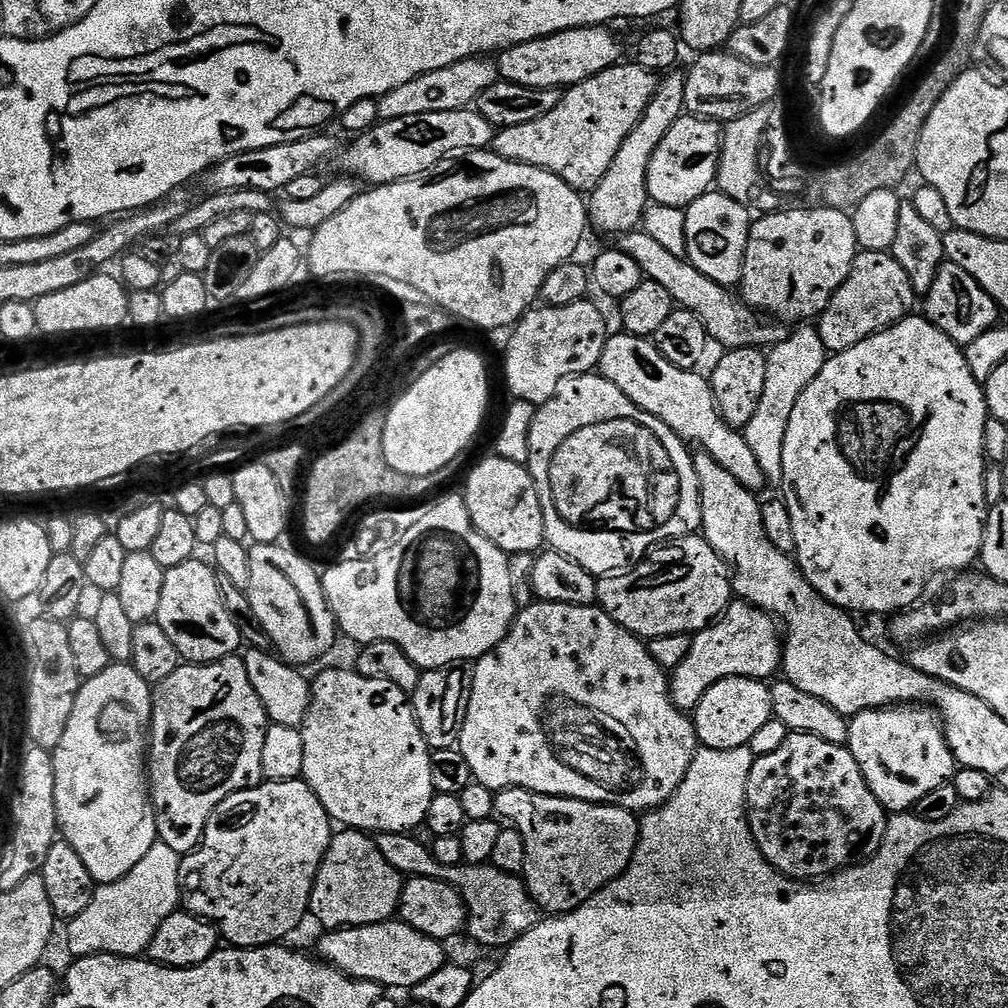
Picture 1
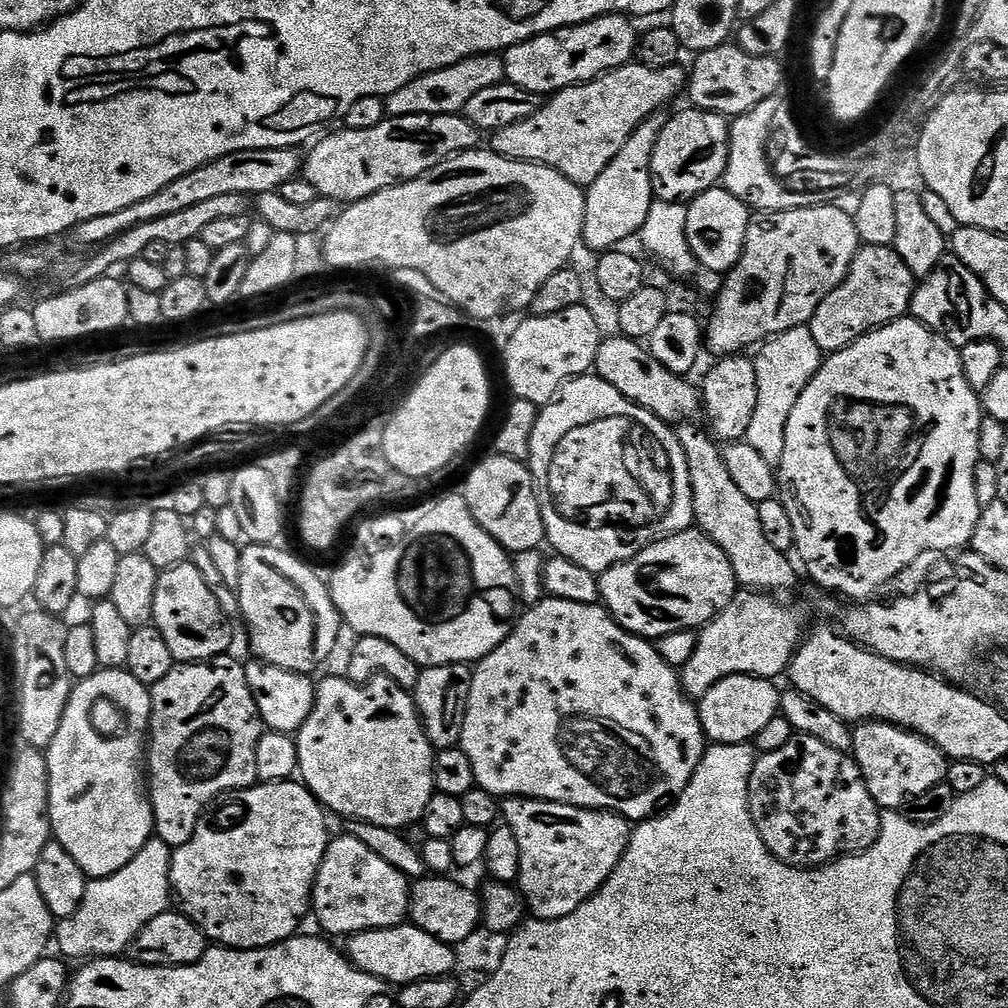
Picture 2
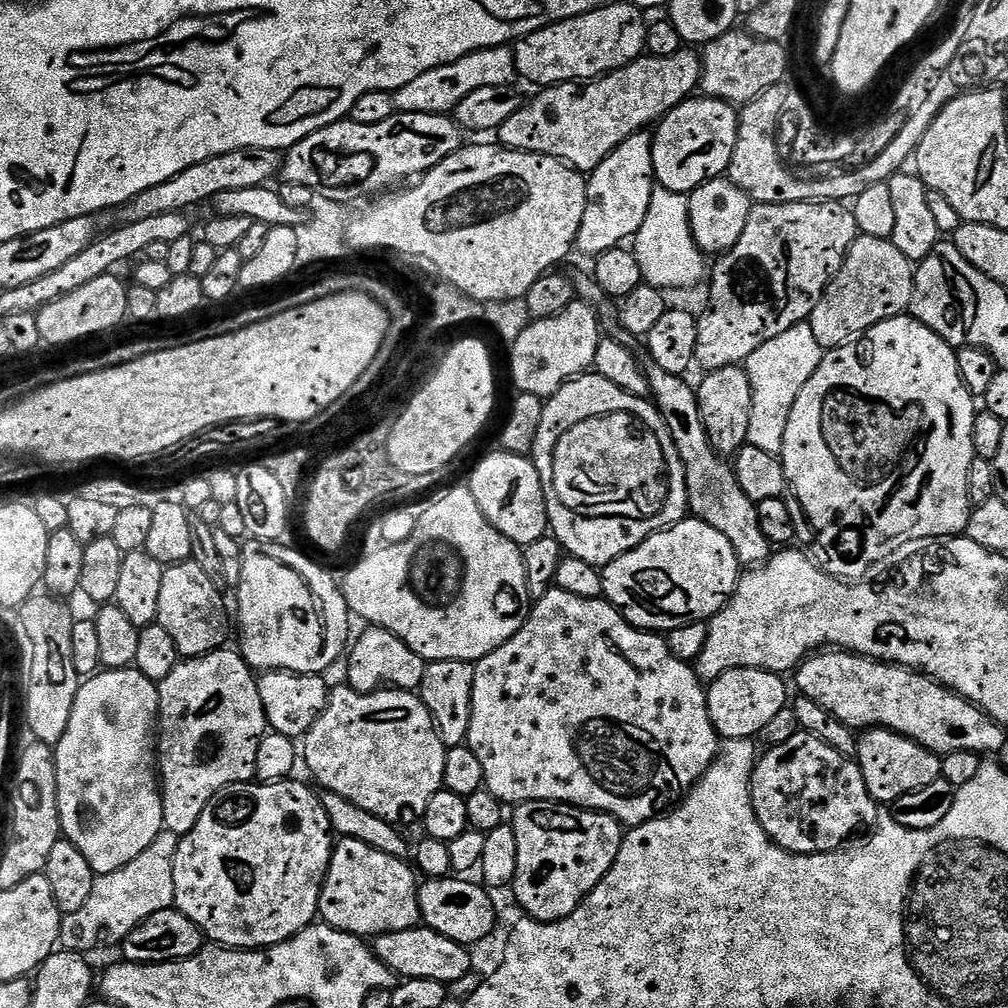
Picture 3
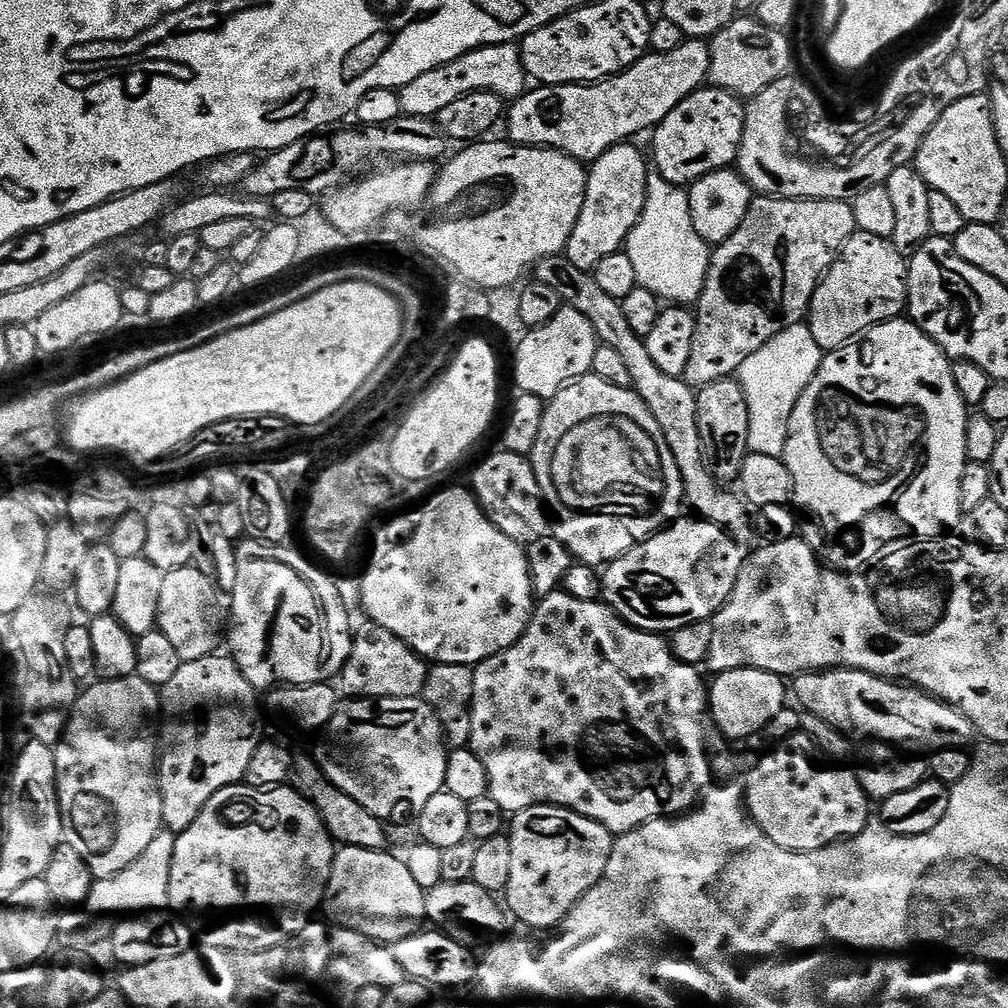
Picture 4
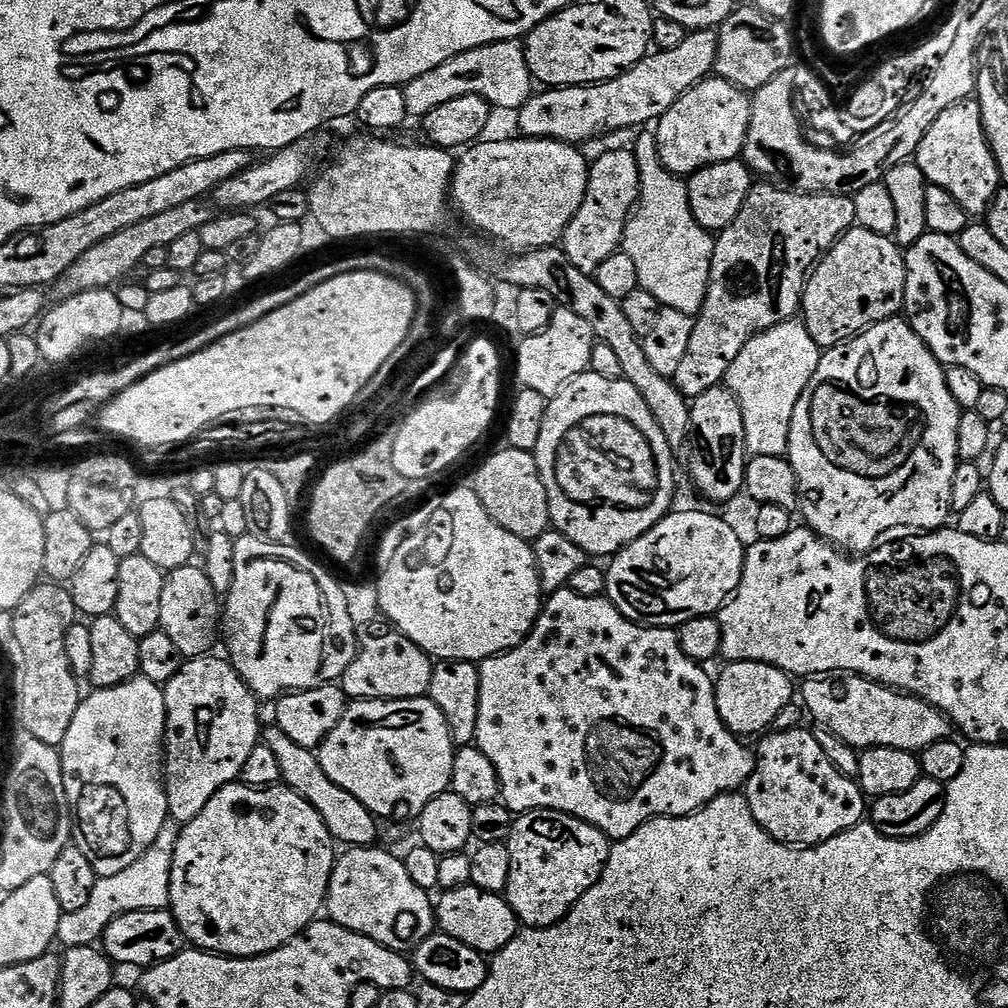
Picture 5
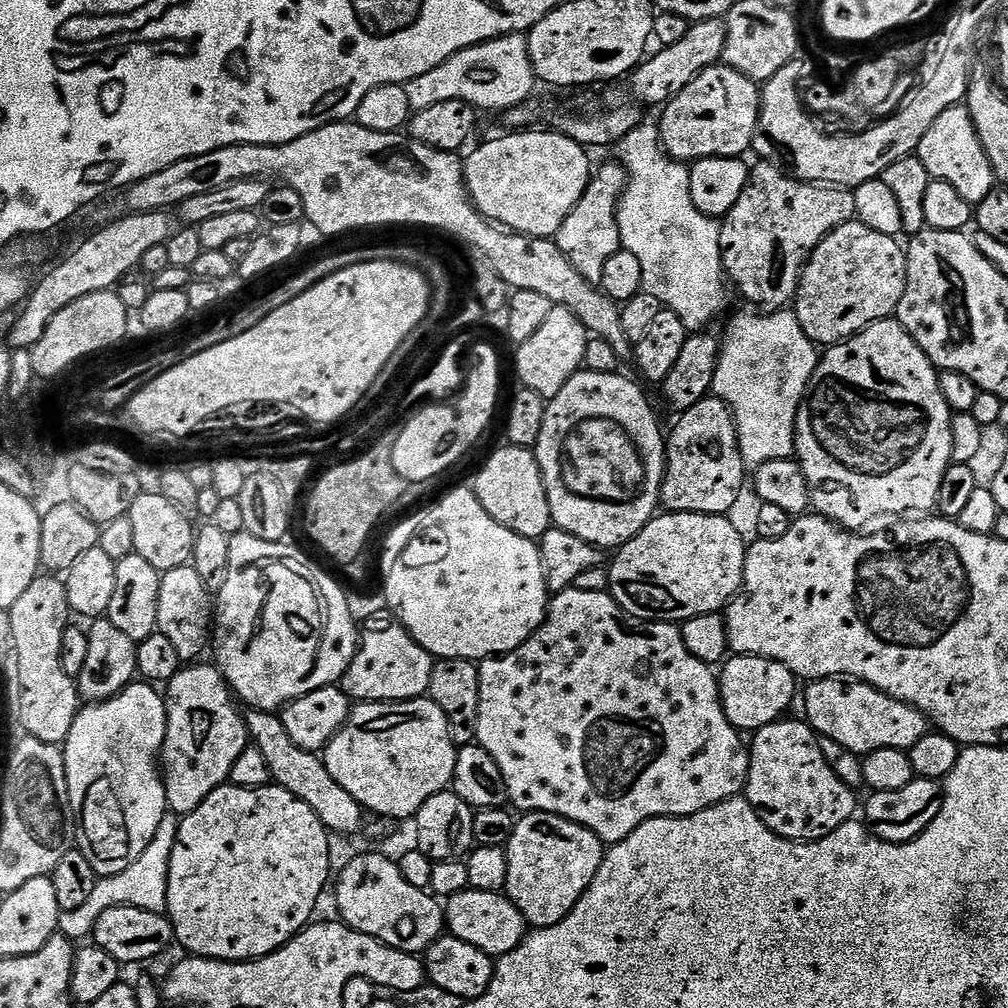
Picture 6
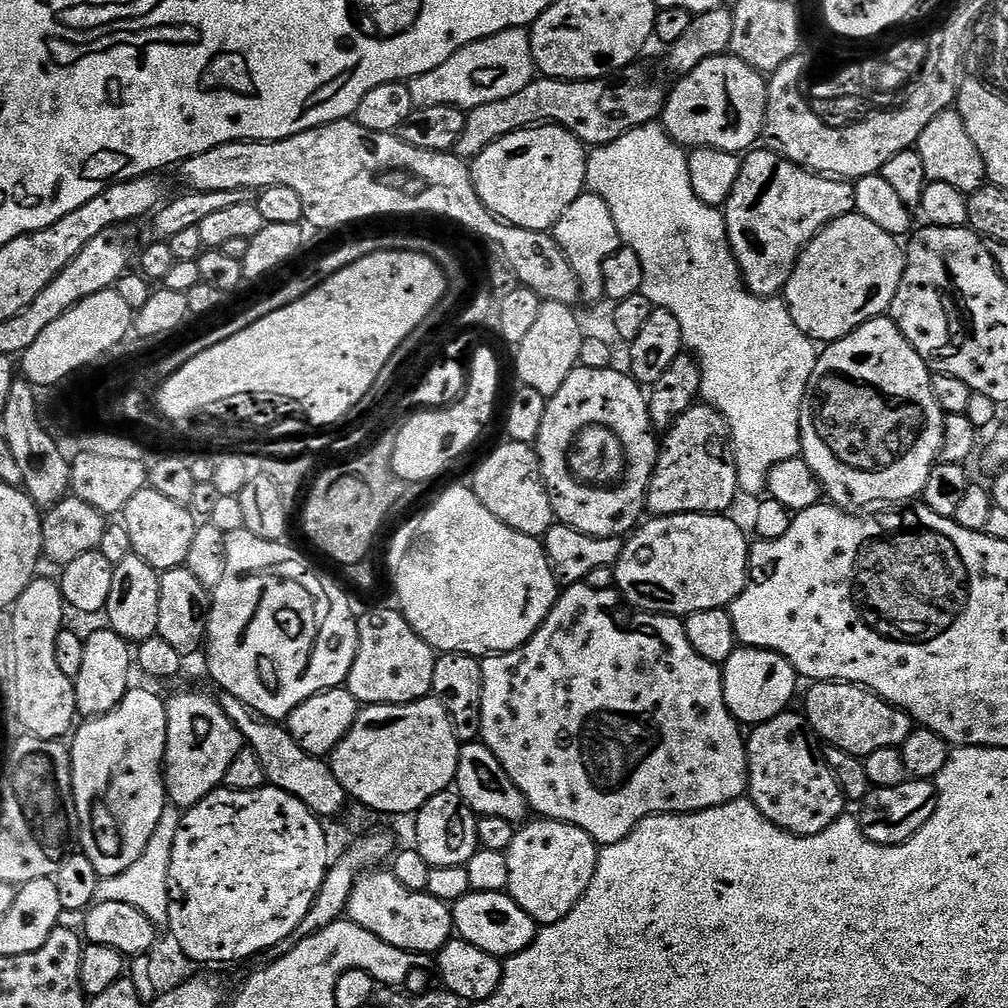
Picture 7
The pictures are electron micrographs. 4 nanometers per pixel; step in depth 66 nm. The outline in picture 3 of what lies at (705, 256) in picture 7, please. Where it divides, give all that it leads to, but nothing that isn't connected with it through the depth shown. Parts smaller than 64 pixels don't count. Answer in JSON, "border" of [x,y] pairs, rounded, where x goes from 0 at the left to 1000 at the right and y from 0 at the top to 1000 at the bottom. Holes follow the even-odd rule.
{"border":[[[648,186],[641,220],[637,220],[629,235],[629,249],[633,264],[637,264],[639,281],[647,282],[650,286],[687,286],[697,274],[699,277],[700,254],[688,240],[688,232],[685,228],[683,194],[680,191]],[[802,319],[784,323],[780,331],[764,335],[760,343],[752,343],[752,347],[744,351],[740,368],[746,384],[746,414],[742,428],[742,440],[745,443],[773,453],[776,438],[780,435],[780,419],[784,419],[784,407],[788,407],[788,399],[796,383],[804,379],[817,351],[818,346],[814,345],[812,335],[808,335],[808,327]]]}

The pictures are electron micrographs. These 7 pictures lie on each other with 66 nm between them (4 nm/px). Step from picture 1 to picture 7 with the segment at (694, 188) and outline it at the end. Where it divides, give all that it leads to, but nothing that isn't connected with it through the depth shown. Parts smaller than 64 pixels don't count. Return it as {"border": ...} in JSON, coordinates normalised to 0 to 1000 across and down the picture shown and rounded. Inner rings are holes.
{"border":[[[719,54],[700,58],[672,79],[662,92],[657,112],[657,125],[672,143],[683,149],[711,147],[738,153],[755,138],[762,108],[759,72],[745,67],[736,58]]]}

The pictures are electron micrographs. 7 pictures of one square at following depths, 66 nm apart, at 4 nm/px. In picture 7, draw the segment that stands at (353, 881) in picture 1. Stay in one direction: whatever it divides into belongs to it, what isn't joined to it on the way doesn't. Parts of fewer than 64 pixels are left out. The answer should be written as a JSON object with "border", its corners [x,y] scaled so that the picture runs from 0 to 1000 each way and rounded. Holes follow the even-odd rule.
{"border":[[[387,863],[357,866],[345,892],[343,909],[359,919],[359,923],[367,923],[367,927],[379,931],[379,935],[414,946],[436,945],[450,929],[447,900],[424,885],[405,885]]]}

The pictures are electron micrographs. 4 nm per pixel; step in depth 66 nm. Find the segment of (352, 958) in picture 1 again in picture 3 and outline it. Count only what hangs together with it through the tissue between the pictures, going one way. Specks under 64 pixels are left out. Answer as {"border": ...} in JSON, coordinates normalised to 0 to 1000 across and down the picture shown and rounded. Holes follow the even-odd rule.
{"border":[[[424,919],[372,930],[371,943],[376,952],[397,970],[431,970],[446,977],[468,963],[465,941]]]}

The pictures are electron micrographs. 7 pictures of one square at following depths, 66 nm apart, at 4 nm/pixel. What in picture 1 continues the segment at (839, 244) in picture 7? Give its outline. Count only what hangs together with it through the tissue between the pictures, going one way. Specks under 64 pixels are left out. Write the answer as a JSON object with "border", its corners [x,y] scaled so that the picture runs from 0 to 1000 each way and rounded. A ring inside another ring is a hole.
{"border":[[[854,249],[845,262],[843,272],[823,296],[819,308],[812,314],[812,328],[822,350],[838,349],[851,339],[884,325],[900,313],[906,313],[911,291],[903,284],[899,268],[891,264],[884,249]]]}

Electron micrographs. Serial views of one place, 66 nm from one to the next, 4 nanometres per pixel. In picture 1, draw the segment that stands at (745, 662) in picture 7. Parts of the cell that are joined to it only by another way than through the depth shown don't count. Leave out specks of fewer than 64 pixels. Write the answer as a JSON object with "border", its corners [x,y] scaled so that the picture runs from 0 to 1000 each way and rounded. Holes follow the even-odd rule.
{"border":[[[722,671],[704,681],[688,703],[691,735],[708,744],[728,744],[745,739],[745,734],[766,713],[765,682],[757,675],[745,675],[739,671]]]}

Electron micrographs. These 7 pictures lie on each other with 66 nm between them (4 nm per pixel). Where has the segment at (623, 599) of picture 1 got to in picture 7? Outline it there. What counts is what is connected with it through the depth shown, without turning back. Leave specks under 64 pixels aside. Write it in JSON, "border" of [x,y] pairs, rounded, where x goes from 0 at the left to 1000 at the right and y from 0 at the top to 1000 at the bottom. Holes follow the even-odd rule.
{"border":[[[678,508],[672,512],[652,512],[636,519],[622,533],[615,557],[609,561],[611,583],[616,591],[637,607],[651,607],[654,611],[681,612],[692,605],[722,603],[736,589],[742,579],[742,546],[744,536],[718,510]]]}

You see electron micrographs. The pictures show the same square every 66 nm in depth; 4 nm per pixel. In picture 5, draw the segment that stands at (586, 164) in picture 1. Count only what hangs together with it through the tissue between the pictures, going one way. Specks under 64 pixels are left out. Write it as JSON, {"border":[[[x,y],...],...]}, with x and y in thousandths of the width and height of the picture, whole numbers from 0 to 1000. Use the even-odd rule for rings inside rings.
{"border":[[[687,30],[677,46],[660,52],[648,51],[609,79],[601,79],[598,83],[545,86],[536,89],[536,92],[533,90],[525,94],[514,109],[515,134],[529,139],[556,139],[560,143],[575,145],[578,139],[587,139],[602,131],[615,131],[618,127],[634,128],[643,125],[643,122],[646,124],[660,115],[665,105],[677,97],[677,93],[707,74],[711,54],[712,35],[709,31]]]}

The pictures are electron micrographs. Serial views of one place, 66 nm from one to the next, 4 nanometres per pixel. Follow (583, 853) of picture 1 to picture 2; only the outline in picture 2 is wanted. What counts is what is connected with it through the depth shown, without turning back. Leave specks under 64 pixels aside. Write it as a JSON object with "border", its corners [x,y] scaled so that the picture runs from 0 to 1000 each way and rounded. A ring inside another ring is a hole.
{"border":[[[501,793],[498,813],[514,827],[518,842],[514,881],[523,904],[534,913],[562,911],[584,893],[613,859],[628,822],[611,806],[571,802],[549,794]]]}

